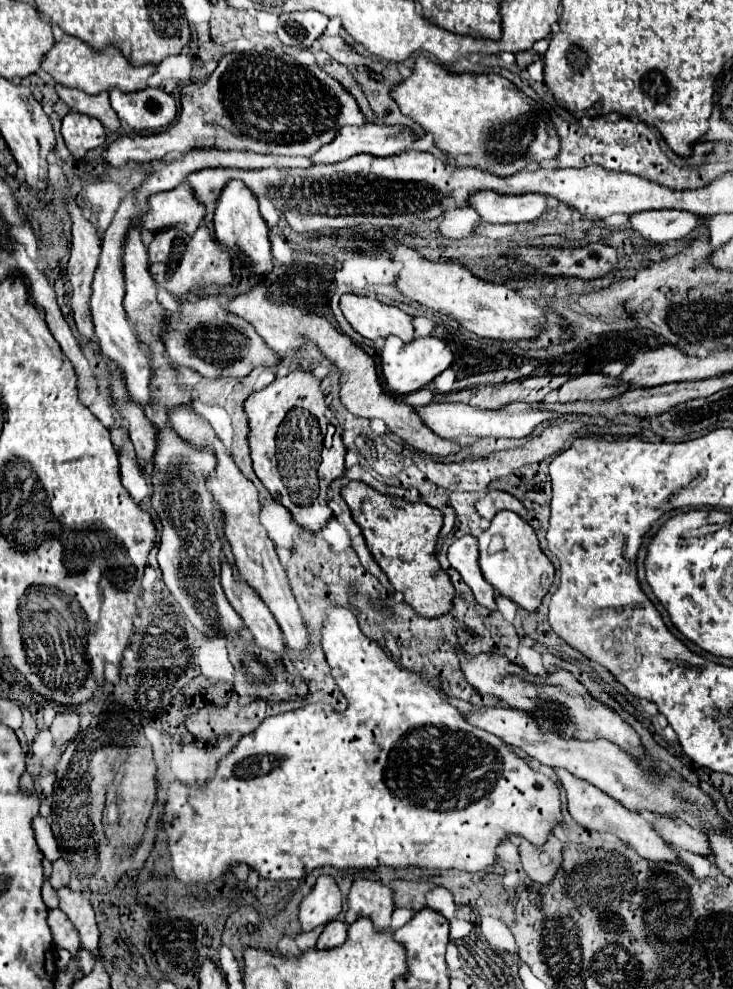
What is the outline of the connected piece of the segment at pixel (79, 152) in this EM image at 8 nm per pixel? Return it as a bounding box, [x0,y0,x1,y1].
[61,112,105,160]

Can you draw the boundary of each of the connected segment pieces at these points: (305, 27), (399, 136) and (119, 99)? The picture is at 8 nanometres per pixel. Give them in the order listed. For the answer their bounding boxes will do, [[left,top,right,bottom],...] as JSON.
[[277,10,329,48],[311,122,417,164],[109,88,177,130]]

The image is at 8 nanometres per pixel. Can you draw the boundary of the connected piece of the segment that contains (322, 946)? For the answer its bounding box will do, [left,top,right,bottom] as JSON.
[317,920,347,950]

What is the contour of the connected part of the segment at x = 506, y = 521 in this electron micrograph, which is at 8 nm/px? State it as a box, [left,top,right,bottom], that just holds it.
[479,510,555,612]

